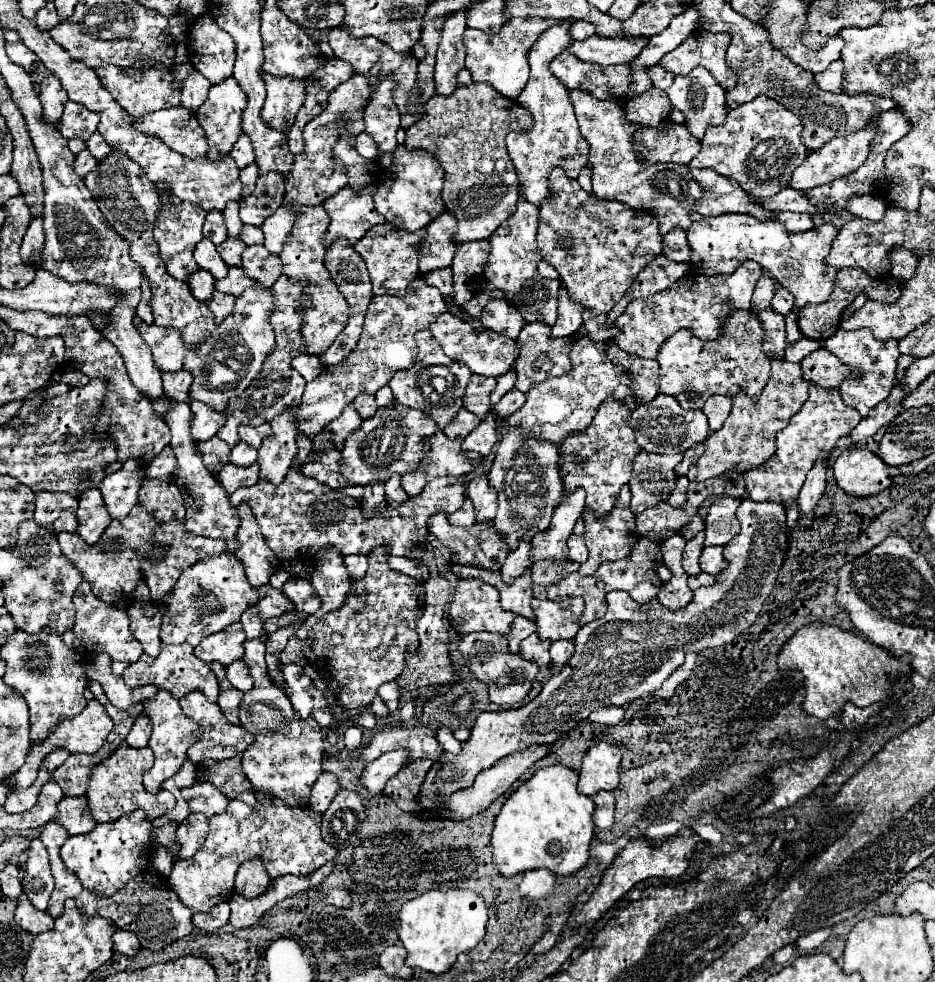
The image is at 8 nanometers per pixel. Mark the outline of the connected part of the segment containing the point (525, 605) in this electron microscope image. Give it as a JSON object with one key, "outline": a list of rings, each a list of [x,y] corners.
{"outline":[[[451,567],[451,571],[457,577],[479,577],[491,585],[495,585],[501,593],[501,603],[505,611],[511,611],[515,615],[521,615],[529,621],[535,621],[533,609],[531,609],[531,599],[533,599],[533,583],[531,583],[531,573],[525,571],[519,579],[515,579],[513,585],[505,585],[501,581],[501,573],[487,575],[487,571],[479,571],[475,567]]]}

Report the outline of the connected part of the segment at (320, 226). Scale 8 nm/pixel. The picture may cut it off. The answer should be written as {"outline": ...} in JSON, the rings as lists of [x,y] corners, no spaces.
{"outline":[[[323,205],[309,207],[307,211],[303,211],[303,215],[299,215],[299,219],[295,219],[289,239],[279,251],[279,259],[283,263],[283,275],[289,277],[293,283],[303,283],[303,299],[295,303],[295,309],[303,313],[301,335],[305,339],[307,353],[311,355],[321,355],[333,345],[335,337],[347,325],[347,315],[349,315],[345,297],[339,293],[337,285],[333,283],[329,271],[323,265],[327,227],[329,227],[329,215],[323,209]]]}

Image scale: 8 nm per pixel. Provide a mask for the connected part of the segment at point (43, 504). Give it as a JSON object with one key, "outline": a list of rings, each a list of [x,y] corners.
{"outline":[[[37,493],[37,507],[35,507],[35,523],[39,523],[39,527],[47,529],[51,535],[55,535],[53,531],[53,523],[55,519],[63,513],[63,511],[75,511],[77,507],[77,499],[69,493],[63,495],[51,495],[51,493]]]}

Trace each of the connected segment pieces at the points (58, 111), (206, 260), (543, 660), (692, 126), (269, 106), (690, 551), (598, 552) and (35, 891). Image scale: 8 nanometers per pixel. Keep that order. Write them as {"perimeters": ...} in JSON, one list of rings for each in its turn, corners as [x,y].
{"perimeters":[[[[49,75],[43,83],[41,83],[41,91],[39,91],[39,99],[43,103],[45,109],[45,117],[47,123],[51,127],[57,125],[57,121],[63,115],[63,101],[67,101],[67,93],[63,91],[59,79],[55,79],[55,75]]],[[[201,239],[195,247],[195,261],[201,269],[207,269],[215,279],[223,279],[227,275],[227,265],[223,263],[223,259],[219,257],[215,245],[211,239]]],[[[535,633],[529,635],[527,639],[521,641],[521,657],[527,661],[535,661],[539,667],[541,665],[549,665],[551,657],[549,657],[549,645],[551,641],[541,641]]],[[[697,67],[689,75],[675,75],[673,85],[665,93],[667,93],[671,105],[685,115],[685,127],[699,141],[703,139],[707,127],[723,125],[723,121],[725,121],[725,117],[729,113],[727,103],[725,103],[725,91],[715,83],[711,73],[707,69],[701,69],[701,67]]],[[[261,69],[261,79],[267,85],[267,99],[261,109],[263,121],[281,133],[289,133],[297,111],[305,103],[305,81],[295,77],[275,77]]],[[[699,533],[695,539],[687,541],[685,545],[685,551],[683,551],[683,569],[687,575],[697,575],[701,569],[699,569],[699,557],[701,557],[701,551],[703,551],[703,539],[705,539],[705,533]]],[[[625,487],[617,499],[617,505],[611,509],[611,515],[607,515],[607,519],[595,519],[591,515],[591,511],[583,511],[583,521],[585,521],[583,537],[585,537],[585,545],[589,549],[589,559],[581,565],[579,575],[593,575],[597,571],[597,567],[605,561],[625,559],[639,539],[637,529],[635,529],[635,515],[631,515],[631,509],[629,509],[629,489],[625,489]]],[[[33,839],[29,849],[29,859],[25,867],[25,879],[23,879],[23,891],[27,899],[41,911],[47,911],[47,903],[53,891],[53,875],[49,871],[49,857],[47,849],[39,839]]]]}

